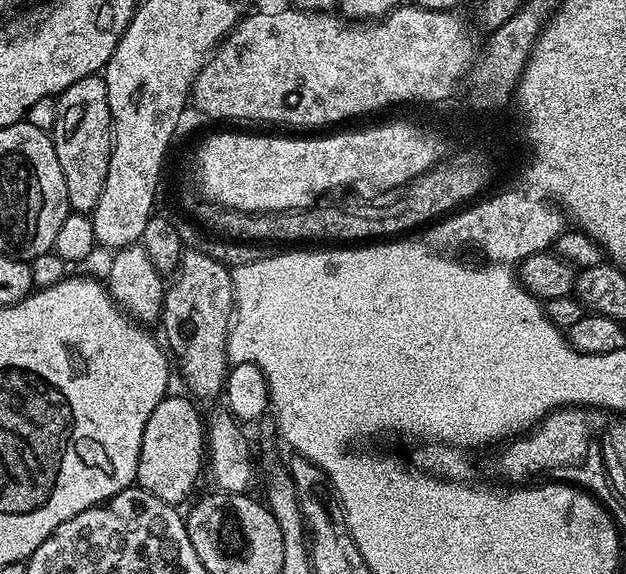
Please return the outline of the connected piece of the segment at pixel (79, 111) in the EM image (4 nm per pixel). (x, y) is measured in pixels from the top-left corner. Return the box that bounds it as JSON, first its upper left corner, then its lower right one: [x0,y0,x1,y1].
[50,75,112,214]

